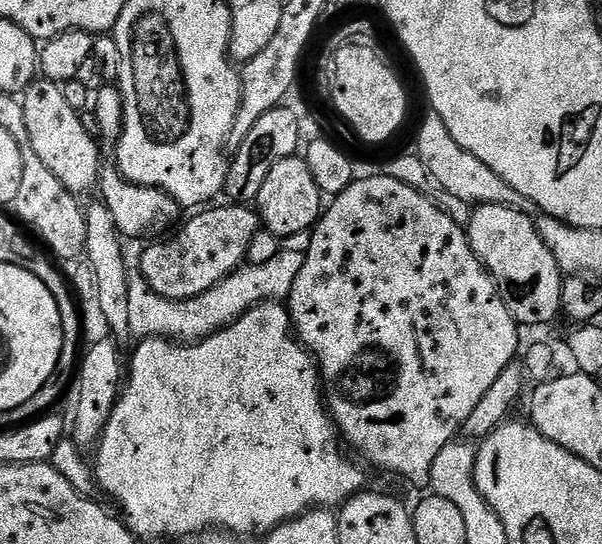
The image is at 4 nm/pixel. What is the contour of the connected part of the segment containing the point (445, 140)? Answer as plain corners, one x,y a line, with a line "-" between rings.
429,113
427,117
420,126
420,135
416,138
414,150
422,164
426,164
426,172
430,172
430,176
434,176
434,180
438,180
438,184
442,184
446,192
451,192
458,196
458,200
469,204
502,204
533,219
540,214
534,200
526,200
526,196
522,196
522,192
517,192
515,188
510,188
510,184
506,184
506,180
502,180
498,172
490,172
490,168
486,168
486,164
482,164
478,156
470,156
470,152
466,152
466,148
462,148
462,144
458,144
458,140
450,136
450,128
442,124
438,115

